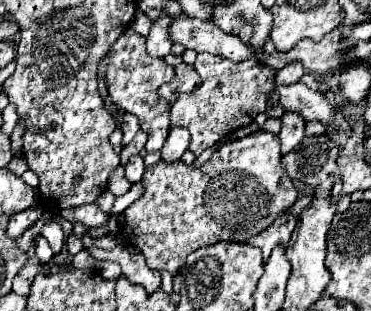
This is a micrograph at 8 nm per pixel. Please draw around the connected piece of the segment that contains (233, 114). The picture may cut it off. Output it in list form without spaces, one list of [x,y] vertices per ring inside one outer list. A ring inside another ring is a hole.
[[[197,55],[195,69],[201,77],[201,87],[193,93],[181,95],[171,107],[171,127],[185,127],[191,133],[189,149],[195,155],[201,155],[201,151],[225,135],[231,135],[237,129],[249,125],[259,113],[267,111],[269,103],[277,101],[273,91],[273,73],[267,69],[255,69],[255,65],[259,65],[255,59],[235,63],[219,55]]]

